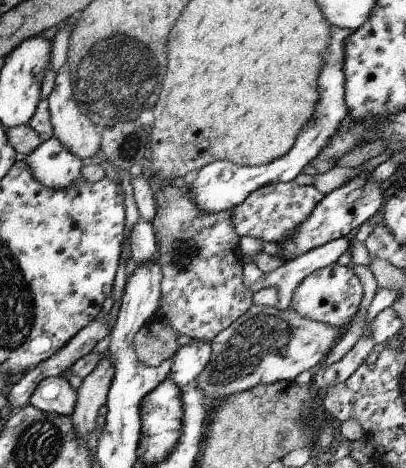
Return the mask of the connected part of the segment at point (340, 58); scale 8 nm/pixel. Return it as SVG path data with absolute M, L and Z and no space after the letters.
M331 26L331 42L326 48L323 57L324 65L318 76L319 98L310 119L299 131L290 151L272 163L263 166L239 166L228 160L216 160L205 165L188 189L191 189L195 206L205 214L217 214L232 210L242 203L250 193L262 186L274 185L280 182L289 182L310 163L320 157L320 153L329 144L333 135L336 135L339 126L345 122L347 107L345 106L345 45L355 31L350 28Z

